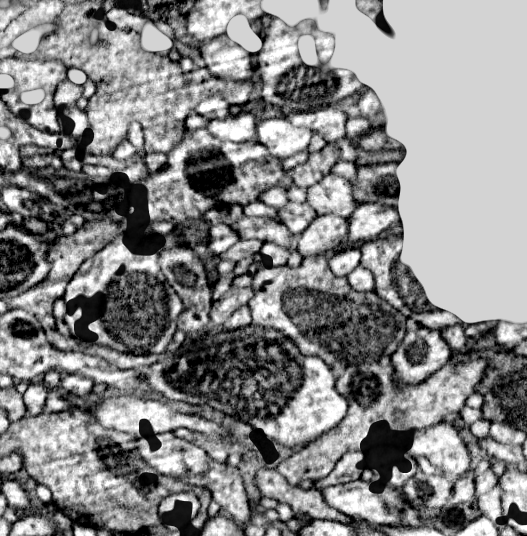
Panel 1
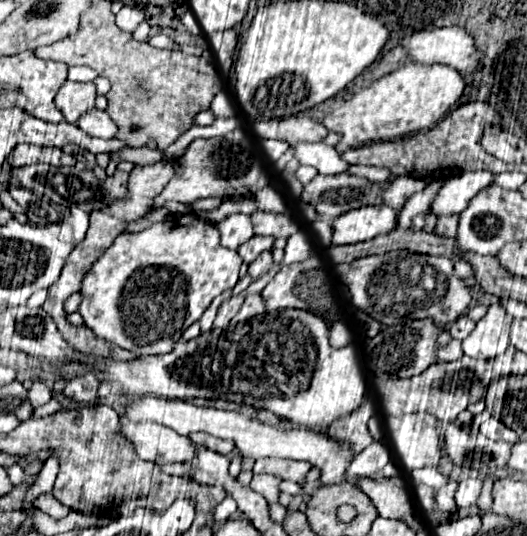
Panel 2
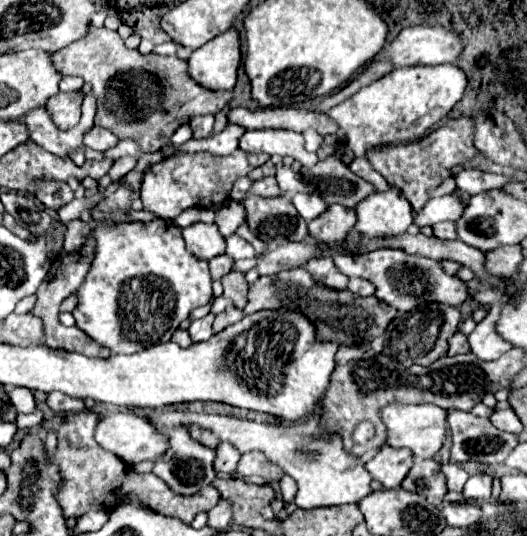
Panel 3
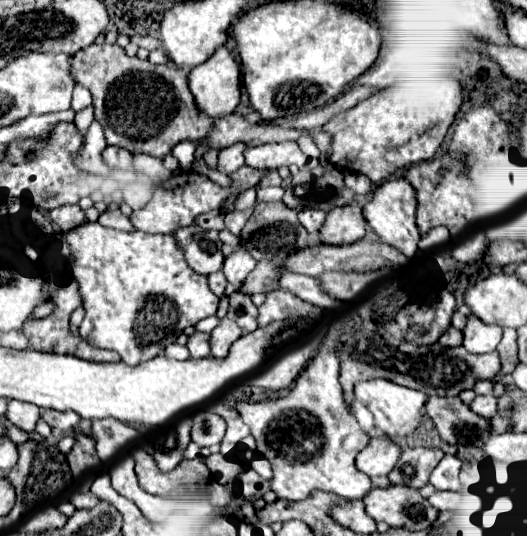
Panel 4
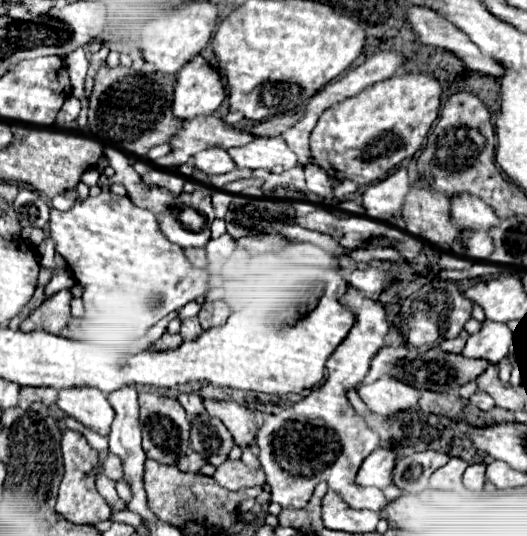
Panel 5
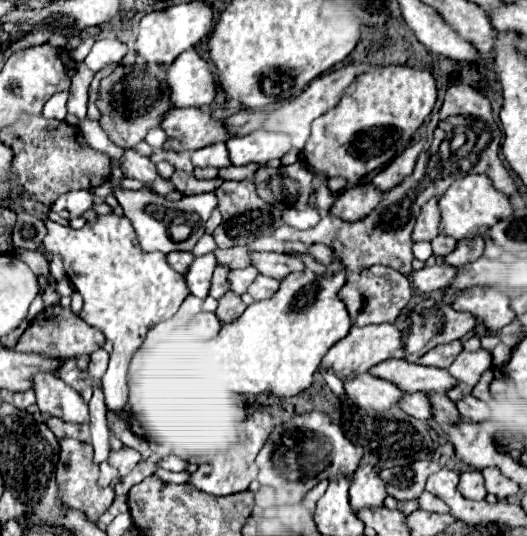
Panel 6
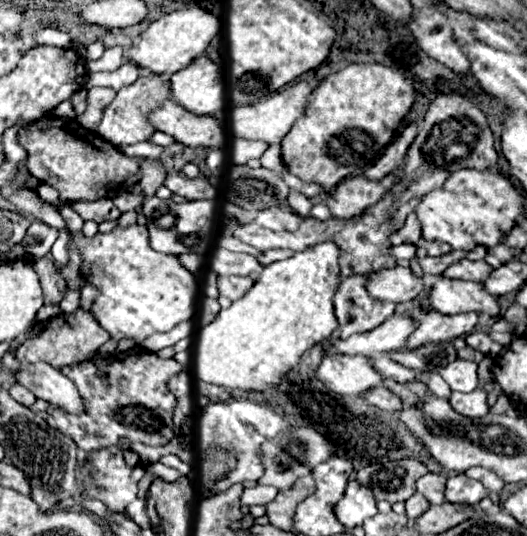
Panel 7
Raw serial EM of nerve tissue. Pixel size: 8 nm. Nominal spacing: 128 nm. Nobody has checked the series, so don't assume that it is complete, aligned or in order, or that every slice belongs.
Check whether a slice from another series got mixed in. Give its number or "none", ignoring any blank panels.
none

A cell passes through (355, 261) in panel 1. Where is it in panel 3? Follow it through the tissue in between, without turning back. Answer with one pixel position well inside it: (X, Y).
(323, 269)

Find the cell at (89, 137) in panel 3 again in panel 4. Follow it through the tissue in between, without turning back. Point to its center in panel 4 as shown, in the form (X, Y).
(116, 158)

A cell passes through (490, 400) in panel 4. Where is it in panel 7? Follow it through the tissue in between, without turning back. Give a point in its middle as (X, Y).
(472, 406)

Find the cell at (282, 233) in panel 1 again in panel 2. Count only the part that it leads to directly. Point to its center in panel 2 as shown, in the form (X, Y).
(265, 224)

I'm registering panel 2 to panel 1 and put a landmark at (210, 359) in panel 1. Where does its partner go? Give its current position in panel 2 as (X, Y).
(220, 354)

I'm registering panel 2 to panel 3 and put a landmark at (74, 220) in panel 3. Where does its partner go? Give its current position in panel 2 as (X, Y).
(84, 215)

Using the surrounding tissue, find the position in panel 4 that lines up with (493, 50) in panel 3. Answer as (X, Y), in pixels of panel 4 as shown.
(499, 60)

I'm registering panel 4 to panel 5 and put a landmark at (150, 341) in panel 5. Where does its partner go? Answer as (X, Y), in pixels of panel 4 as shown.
(154, 363)

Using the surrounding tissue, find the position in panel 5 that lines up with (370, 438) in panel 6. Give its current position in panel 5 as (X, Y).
(372, 430)

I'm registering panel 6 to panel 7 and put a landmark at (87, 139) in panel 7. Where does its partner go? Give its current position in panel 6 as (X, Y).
(74, 138)

